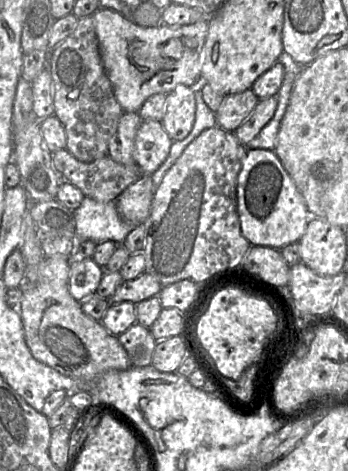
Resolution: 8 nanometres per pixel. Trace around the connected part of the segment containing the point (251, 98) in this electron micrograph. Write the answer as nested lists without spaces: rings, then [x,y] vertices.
[[[252,89],[224,96],[223,102],[215,112],[217,126],[234,132],[252,113],[259,98]]]

